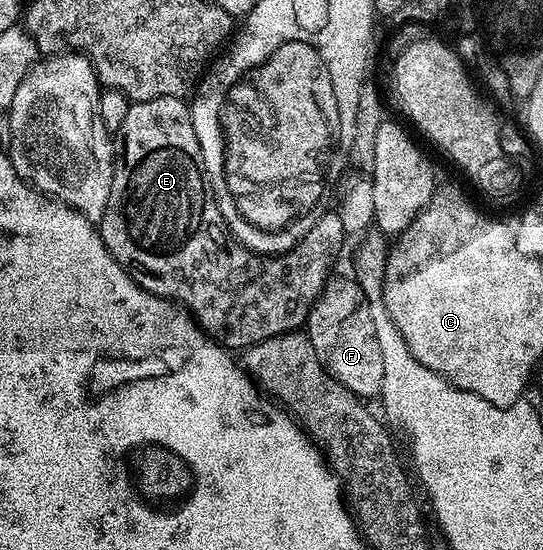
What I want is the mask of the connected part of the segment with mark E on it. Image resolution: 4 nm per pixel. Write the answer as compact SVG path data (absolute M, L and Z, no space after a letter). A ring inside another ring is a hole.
M180 97L136 101L124 115L124 123L116 130L112 195L108 195L100 232L104 247L141 289L177 303L198 322L207 337L231 351L242 351L264 339L301 330L310 306L331 280L330 268L338 252L346 245L344 225L334 211L311 224L305 238L281 255L259 255L235 241L210 192L189 104Z

